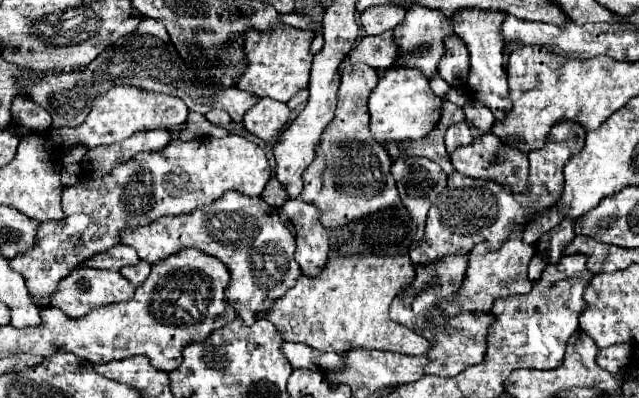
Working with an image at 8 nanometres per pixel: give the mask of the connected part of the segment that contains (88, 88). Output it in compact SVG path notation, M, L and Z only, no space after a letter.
M143 18L135 32L121 38L121 44L103 50L103 54L99 54L99 58L95 58L87 68L73 72L45 72L45 74L29 70L17 82L17 90L19 94L27 94L33 102L43 106L51 114L53 126L79 126L87 118L89 114L87 108L91 106L93 98L97 98L97 94L107 92L111 86L115 86L117 80L123 86L127 84L127 86L139 86L141 90L175 94L187 104L189 110L199 114L205 114L211 108L223 108L237 124L243 120L245 112L259 100L255 94L243 92L239 88L227 88L225 92L219 94L213 88L201 88L199 84L191 82L189 68L185 68L183 60L179 58L163 22L155 18Z

